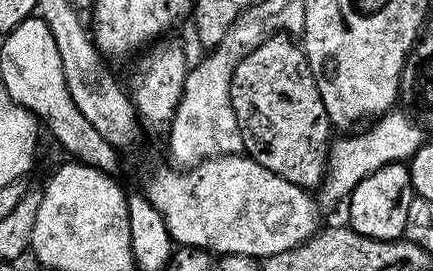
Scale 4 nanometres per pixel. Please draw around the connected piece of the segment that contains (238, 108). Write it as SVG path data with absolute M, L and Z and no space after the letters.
M270 33L263 43L247 50L238 62L232 75L232 109L236 113L238 128L242 134L242 145L245 154L255 159L264 169L272 169L284 181L292 181L292 185L314 189L326 178L326 165L330 158L332 142L332 124L324 109L324 101L320 97L320 89L316 89L314 74L310 62L306 60L306 52L301 46L293 43L286 33Z

